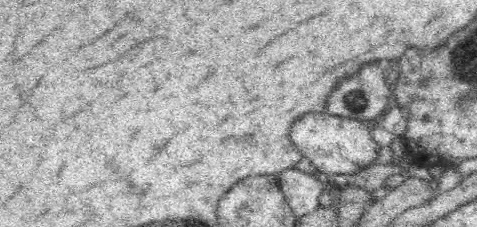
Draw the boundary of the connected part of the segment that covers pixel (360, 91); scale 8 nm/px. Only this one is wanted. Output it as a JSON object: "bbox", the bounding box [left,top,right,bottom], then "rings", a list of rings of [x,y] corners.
{"bbox":[326,62,393,124],"rings":[[[375,62],[363,66],[353,78],[343,80],[337,88],[343,90],[333,90],[326,111],[369,124],[380,119],[393,96],[386,76],[383,76],[383,68]]]}

